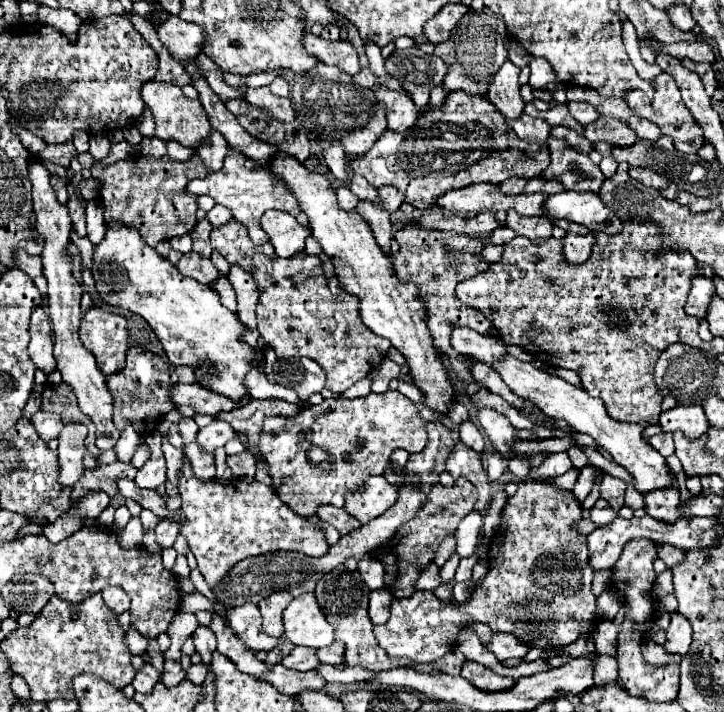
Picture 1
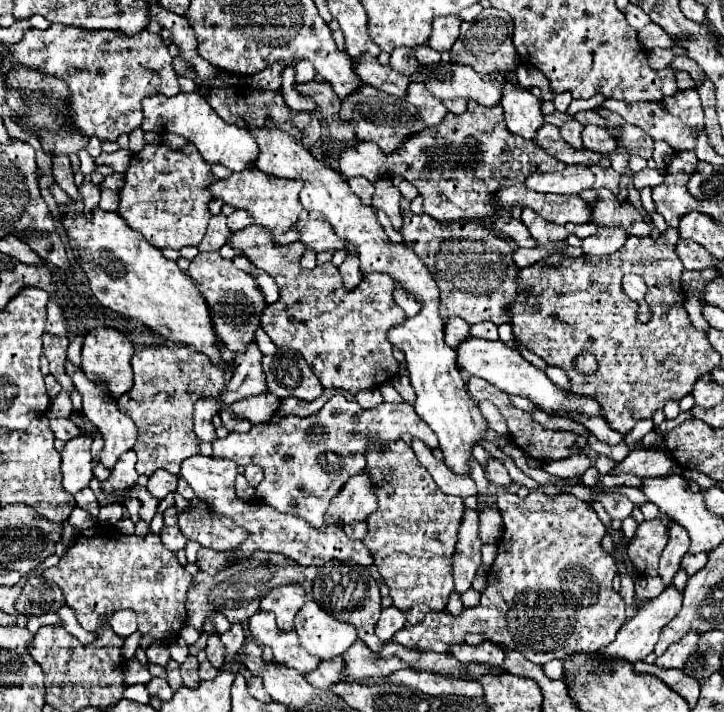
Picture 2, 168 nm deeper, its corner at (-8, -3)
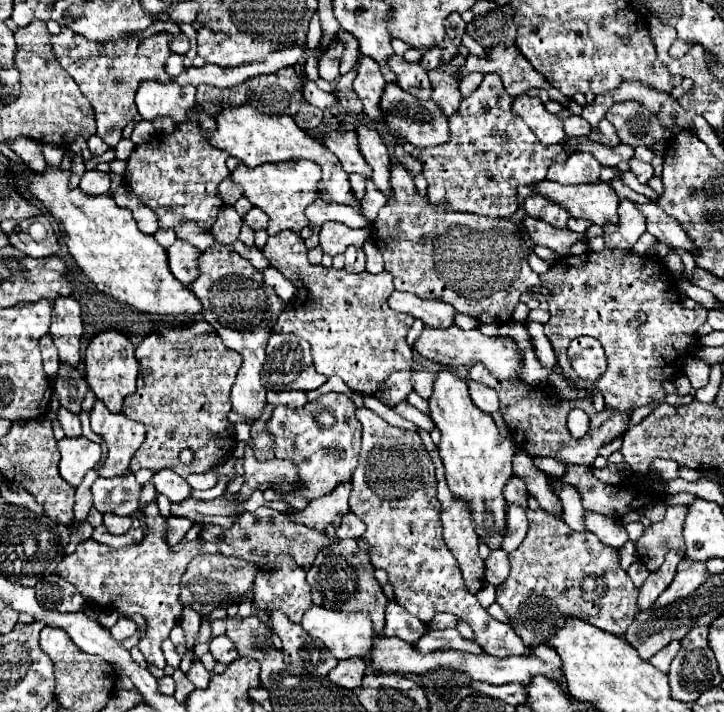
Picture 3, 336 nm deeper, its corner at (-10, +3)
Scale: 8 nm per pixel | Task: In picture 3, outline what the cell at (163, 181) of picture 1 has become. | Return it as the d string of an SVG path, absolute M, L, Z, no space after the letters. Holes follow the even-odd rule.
M182 122L176 124L172 134L156 136L146 144L134 146L124 180L126 186L158 214L160 228L172 228L186 220L212 228L218 210L224 206L218 184L230 176L226 160L228 152L208 146L196 122Z

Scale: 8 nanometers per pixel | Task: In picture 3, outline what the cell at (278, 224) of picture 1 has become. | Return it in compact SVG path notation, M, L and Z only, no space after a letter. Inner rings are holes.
M326 222L320 228L320 248L330 256L342 254L348 246L362 248L366 238L370 238L368 230L352 230L340 222Z

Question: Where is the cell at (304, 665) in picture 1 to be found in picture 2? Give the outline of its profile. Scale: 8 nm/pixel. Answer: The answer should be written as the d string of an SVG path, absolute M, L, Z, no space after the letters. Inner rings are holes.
M336 656L336 658L330 658L330 660L322 660L312 672L304 674L306 680L310 680L310 684L314 688L328 688L332 682L338 682L338 674L340 674L340 668L342 668L342 658Z

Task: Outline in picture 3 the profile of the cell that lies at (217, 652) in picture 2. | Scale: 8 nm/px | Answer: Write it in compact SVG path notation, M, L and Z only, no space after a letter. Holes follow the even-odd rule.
M224 636L214 638L210 642L210 654L214 656L216 662L222 662L222 664L230 664L230 662L234 662L238 658L234 642L230 638L224 638Z

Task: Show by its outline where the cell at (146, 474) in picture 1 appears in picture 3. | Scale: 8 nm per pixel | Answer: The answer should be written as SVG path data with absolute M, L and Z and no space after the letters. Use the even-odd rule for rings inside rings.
M172 470L156 472L154 478L152 478L152 484L160 494L168 496L170 502L174 502L174 504L184 502L192 492L190 484L182 476L178 476L176 472L172 472Z

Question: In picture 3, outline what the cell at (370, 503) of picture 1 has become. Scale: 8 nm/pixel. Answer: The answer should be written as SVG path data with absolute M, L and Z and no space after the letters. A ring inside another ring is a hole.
M344 482L334 492L312 500L304 510L288 514L288 520L294 524L304 524L314 530L324 530L326 524L332 524L336 516L348 514L348 496L352 492L352 484Z

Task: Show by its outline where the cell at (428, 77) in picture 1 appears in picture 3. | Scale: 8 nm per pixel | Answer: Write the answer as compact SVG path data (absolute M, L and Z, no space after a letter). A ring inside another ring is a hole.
M498 44L490 50L486 50L484 58L470 54L458 76L462 78L470 72L482 72L482 74L496 72L502 78L504 88L508 90L510 96L524 94L530 88L544 88L544 90L548 90L552 100L556 100L560 104L566 102L566 98L560 96L560 90L556 90L554 86L548 86L548 80L544 80L544 76L538 74L536 70L532 70L532 64L520 54L520 50L514 44L512 46Z

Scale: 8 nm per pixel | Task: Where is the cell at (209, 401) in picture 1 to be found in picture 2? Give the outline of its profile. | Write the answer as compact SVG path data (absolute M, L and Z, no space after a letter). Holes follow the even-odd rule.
M268 392L268 394L242 398L238 402L232 402L232 404L228 404L226 410L236 414L238 418L250 420L252 424L262 424L262 422L268 422L270 416L278 410L278 402L280 402L280 398Z

